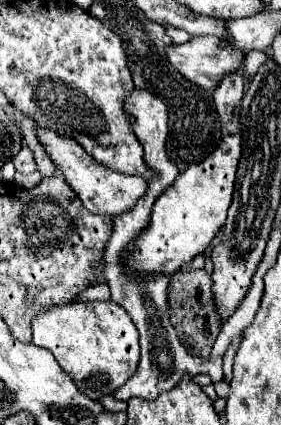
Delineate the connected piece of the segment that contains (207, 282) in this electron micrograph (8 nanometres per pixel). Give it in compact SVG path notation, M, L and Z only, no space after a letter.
M206 269L198 271L176 271L170 275L170 321L190 355L196 357L210 357L212 345L222 329L222 317L216 309L214 293L212 293L212 277Z

